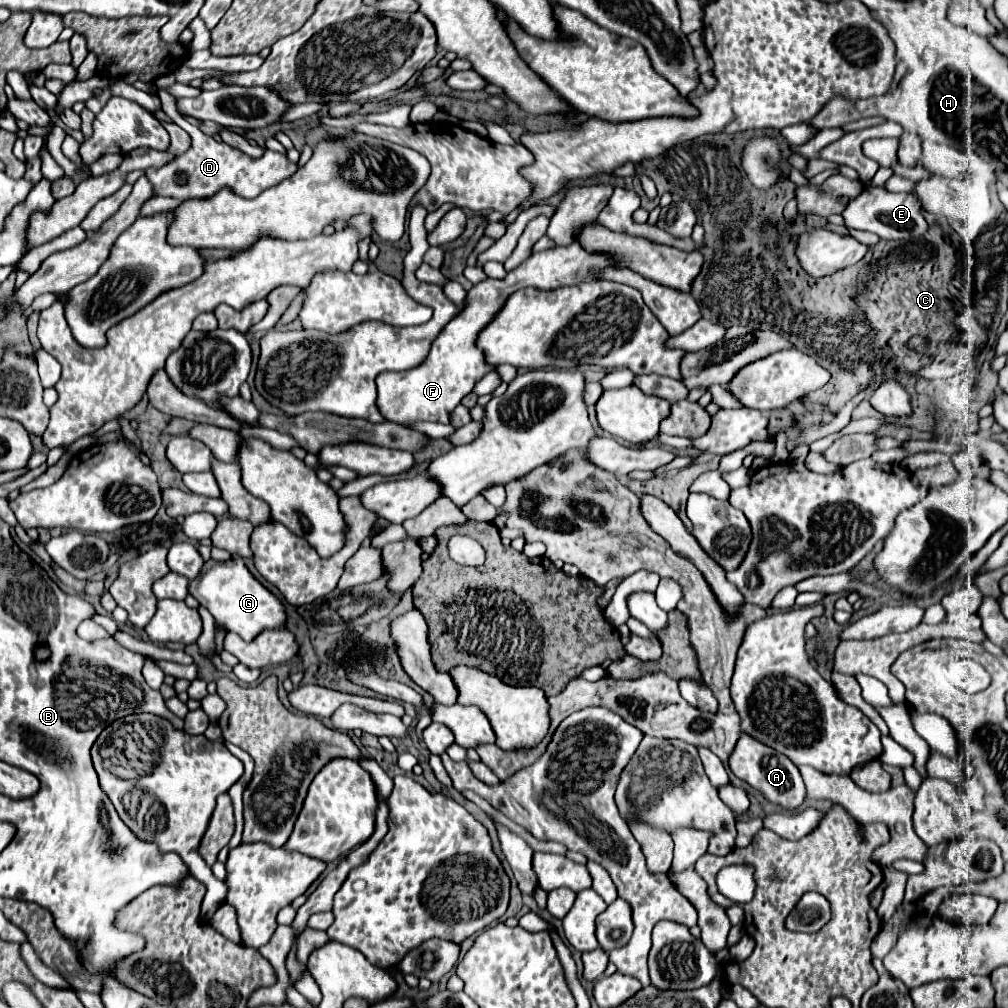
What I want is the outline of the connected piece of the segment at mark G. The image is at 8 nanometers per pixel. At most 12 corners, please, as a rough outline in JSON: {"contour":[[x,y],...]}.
{"contour":[[235,556],[205,562],[189,592],[251,642],[287,626],[283,602]]}

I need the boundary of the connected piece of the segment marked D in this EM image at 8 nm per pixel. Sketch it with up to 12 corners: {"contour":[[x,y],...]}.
{"contour":[[157,78],[163,112],[191,146],[145,172],[155,196],[207,198],[231,186],[255,198],[297,172],[285,154],[251,158],[179,114]]}

